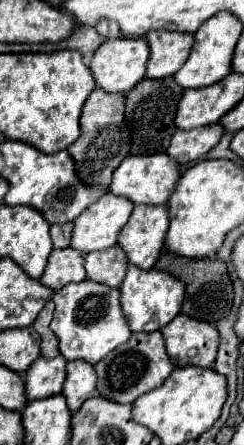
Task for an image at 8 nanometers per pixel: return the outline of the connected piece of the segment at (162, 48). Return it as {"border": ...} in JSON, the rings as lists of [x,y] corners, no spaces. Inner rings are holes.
{"border":[[[152,30],[146,34],[150,44],[150,60],[146,68],[146,78],[166,78],[172,76],[188,60],[190,46],[194,44],[194,34],[176,34],[176,30]]]}

